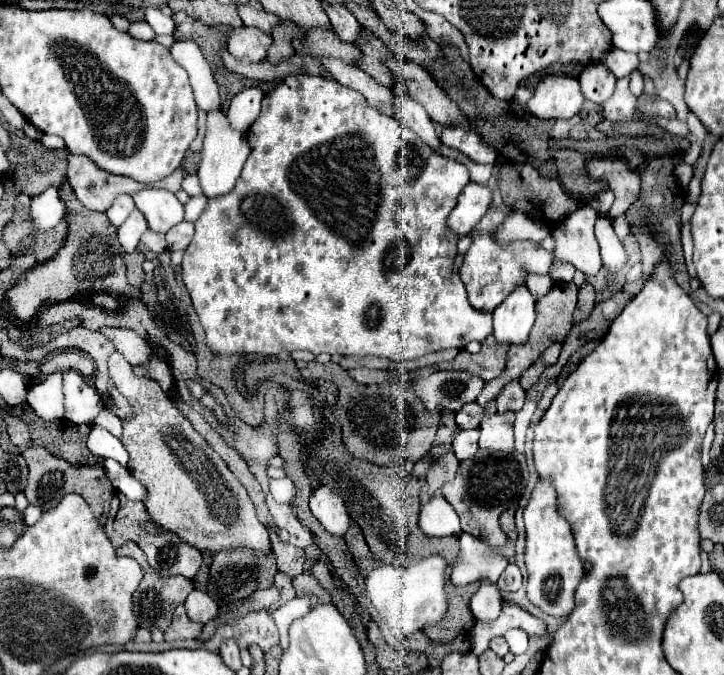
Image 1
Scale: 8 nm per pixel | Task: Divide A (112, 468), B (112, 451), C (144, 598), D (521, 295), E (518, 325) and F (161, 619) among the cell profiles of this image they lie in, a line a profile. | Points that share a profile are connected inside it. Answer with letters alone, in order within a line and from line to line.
A
B
C F
D E

